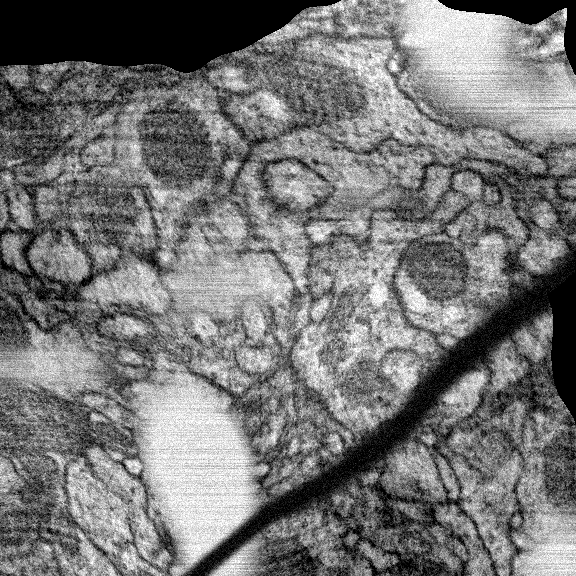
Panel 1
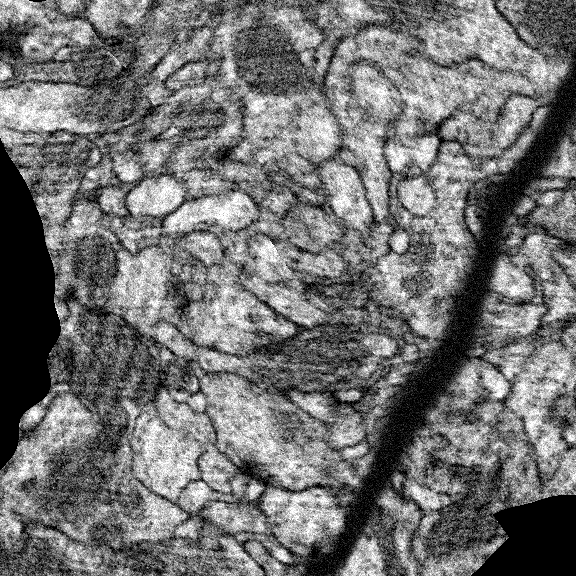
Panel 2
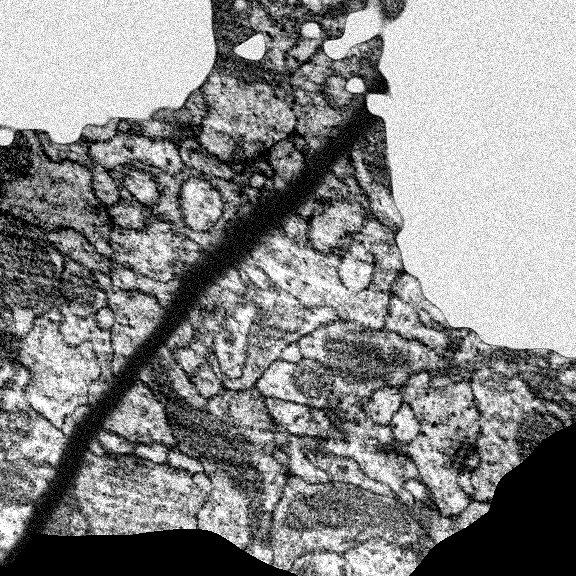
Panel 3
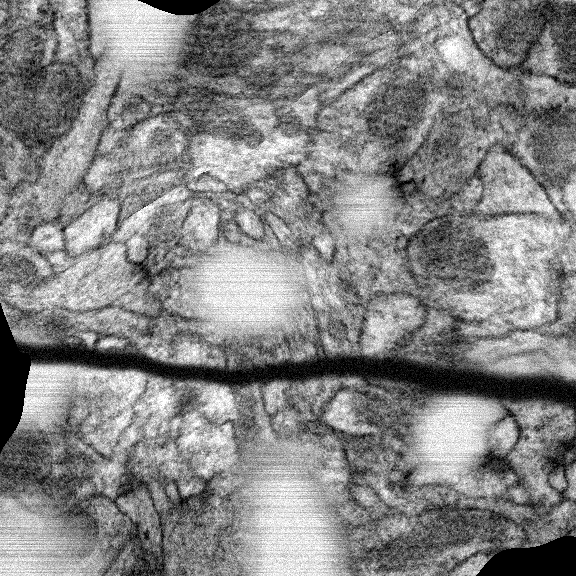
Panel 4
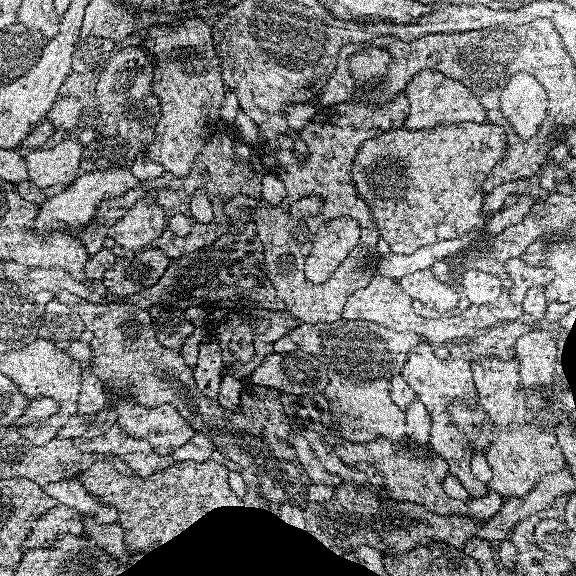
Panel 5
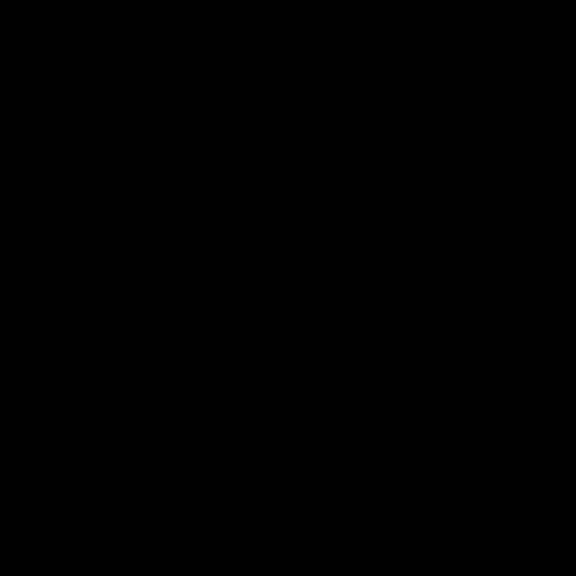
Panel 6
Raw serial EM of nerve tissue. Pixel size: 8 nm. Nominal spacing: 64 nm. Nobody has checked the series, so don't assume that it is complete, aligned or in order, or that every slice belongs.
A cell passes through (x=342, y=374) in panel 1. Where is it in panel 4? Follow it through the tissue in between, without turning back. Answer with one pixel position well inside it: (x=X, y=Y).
(x=334, y=298)

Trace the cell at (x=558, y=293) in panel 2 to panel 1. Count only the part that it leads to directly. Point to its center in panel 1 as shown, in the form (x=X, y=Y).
(x=507, y=367)

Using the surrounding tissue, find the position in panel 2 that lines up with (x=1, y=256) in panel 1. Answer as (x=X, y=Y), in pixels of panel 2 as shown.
(x=101, y=206)

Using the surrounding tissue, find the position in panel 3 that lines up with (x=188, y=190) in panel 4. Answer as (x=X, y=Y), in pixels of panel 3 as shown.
(x=182, y=163)

